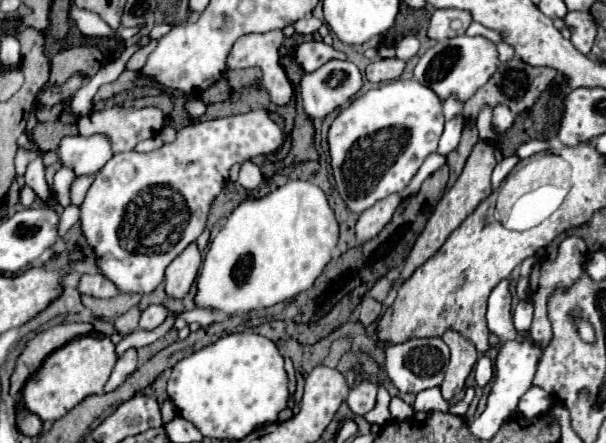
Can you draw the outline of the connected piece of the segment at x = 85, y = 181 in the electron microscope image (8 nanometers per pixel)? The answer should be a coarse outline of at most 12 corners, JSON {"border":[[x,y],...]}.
{"border":[[93,174],[77,176],[71,184],[71,204],[81,206],[93,184]]}

